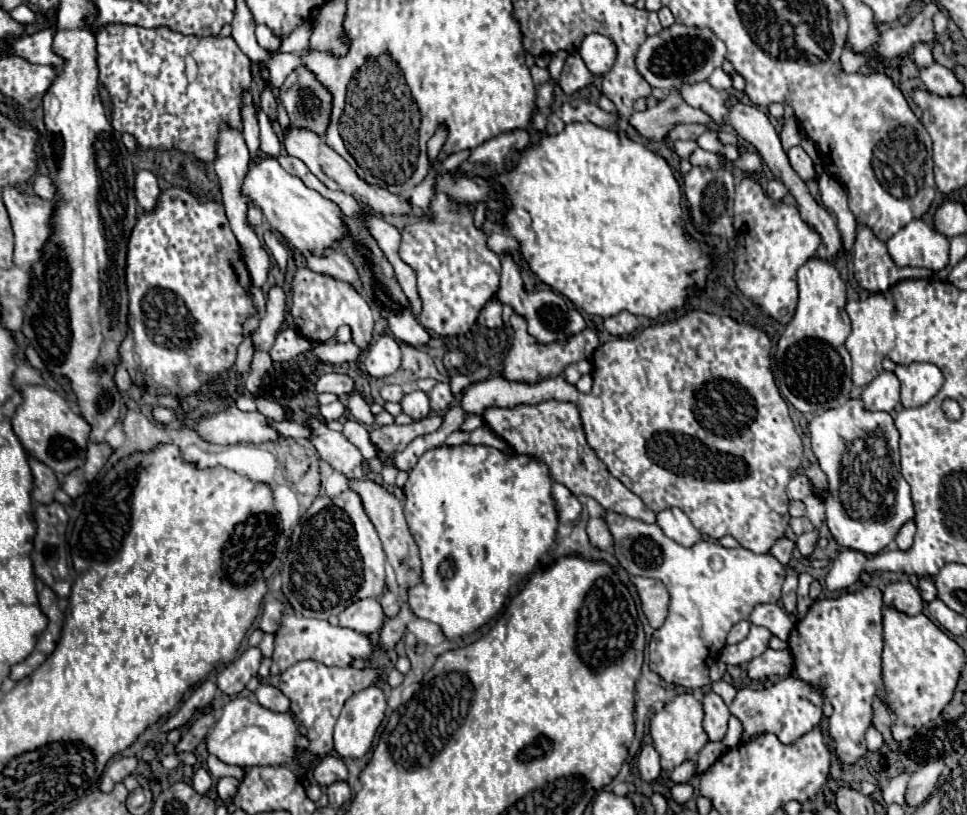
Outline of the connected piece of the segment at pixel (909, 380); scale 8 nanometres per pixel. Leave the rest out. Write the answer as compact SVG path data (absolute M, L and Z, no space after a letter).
M933 363L897 365L895 373L901 381L901 403L905 409L925 405L939 393L943 385L941 369Z

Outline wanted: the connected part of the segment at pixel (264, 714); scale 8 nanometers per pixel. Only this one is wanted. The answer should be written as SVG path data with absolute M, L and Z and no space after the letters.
M235 697L223 707L221 719L209 731L205 741L207 751L219 757L223 763L249 769L249 767L291 763L297 753L297 737L299 731L289 711L275 713L261 707L257 701L249 701L247 697Z

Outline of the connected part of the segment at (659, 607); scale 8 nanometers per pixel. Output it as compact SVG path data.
M633 577L631 579L639 599L641 599L641 609L653 629L659 629L665 623L665 613L667 613L667 603L669 603L669 593L665 585L657 579L647 579L647 577Z

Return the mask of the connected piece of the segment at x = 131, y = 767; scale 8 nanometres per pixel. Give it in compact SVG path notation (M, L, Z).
M121 757L117 761L111 761L101 777L101 791L111 791L115 787L115 783L123 781L127 775L131 775L137 767L137 759L135 757Z

